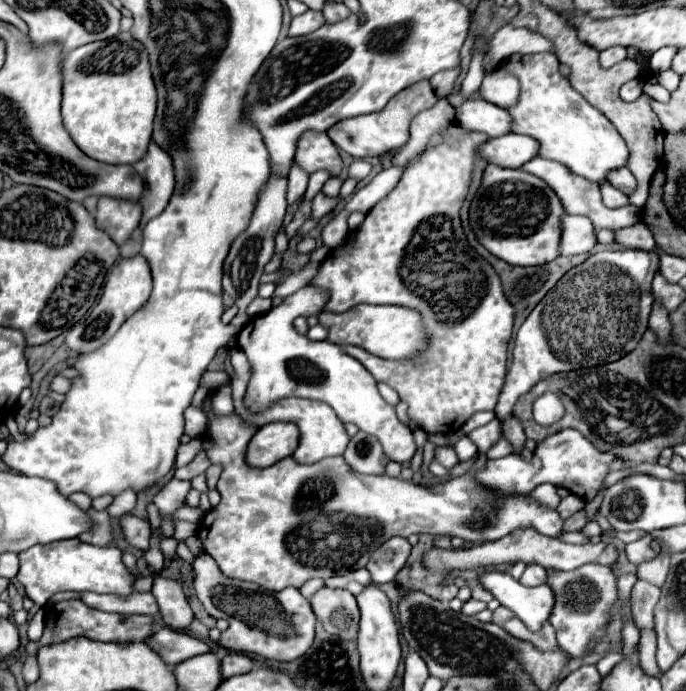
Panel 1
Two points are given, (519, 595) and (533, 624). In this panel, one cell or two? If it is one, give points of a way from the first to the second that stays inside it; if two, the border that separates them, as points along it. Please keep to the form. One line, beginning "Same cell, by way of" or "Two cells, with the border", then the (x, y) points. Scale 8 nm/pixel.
Same cell, by way of (527, 610)

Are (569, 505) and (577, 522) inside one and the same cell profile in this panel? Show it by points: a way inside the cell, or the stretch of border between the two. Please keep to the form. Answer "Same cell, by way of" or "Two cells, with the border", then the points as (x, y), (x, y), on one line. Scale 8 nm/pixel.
Two cells, with the border (563, 521), (568, 520), (572, 515), (584, 509)

